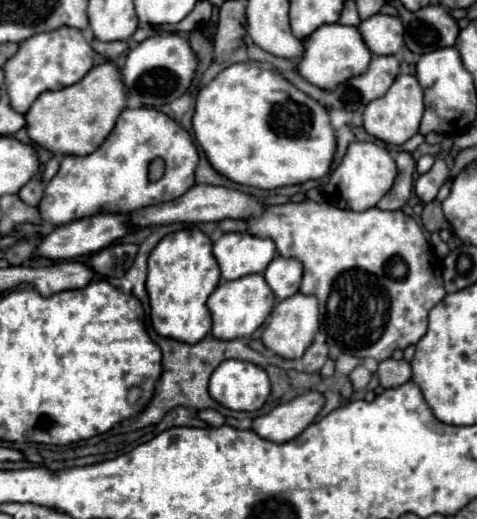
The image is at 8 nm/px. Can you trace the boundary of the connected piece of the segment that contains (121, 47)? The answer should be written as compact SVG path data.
M93 39L93 41L91 41L91 47L93 47L99 55L103 55L105 59L115 61L117 57L121 57L121 55L129 49L129 43L127 43L127 41L111 41L111 43L103 43L103 41Z

